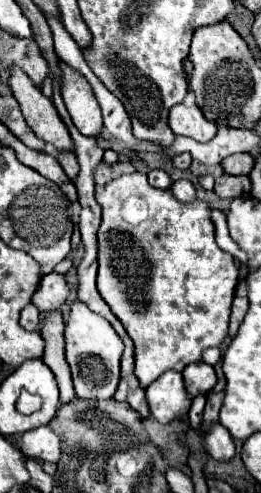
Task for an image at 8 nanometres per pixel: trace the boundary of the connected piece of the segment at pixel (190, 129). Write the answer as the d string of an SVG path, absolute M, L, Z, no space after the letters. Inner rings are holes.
M173 106L169 114L169 126L177 136L189 136L197 142L209 142L217 134L217 124L209 122L199 106Z

